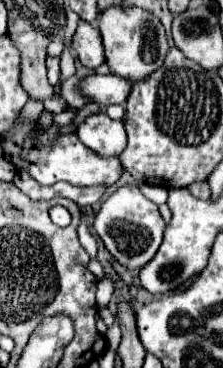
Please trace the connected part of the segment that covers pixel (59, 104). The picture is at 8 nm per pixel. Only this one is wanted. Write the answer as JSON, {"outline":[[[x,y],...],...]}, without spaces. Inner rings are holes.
{"outline":[[[58,83],[55,87],[55,95],[51,99],[47,99],[44,101],[44,109],[45,110],[57,110],[57,113],[61,113],[64,111],[65,106],[67,105],[64,98],[61,96],[60,92],[60,83]]]}

